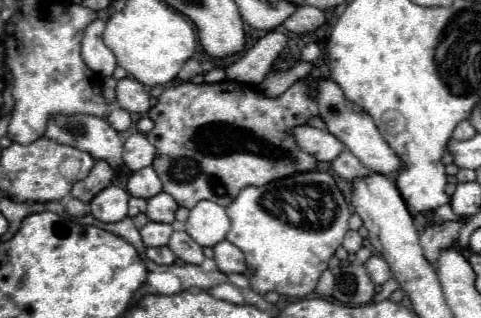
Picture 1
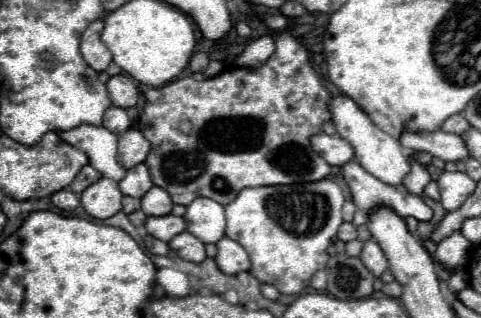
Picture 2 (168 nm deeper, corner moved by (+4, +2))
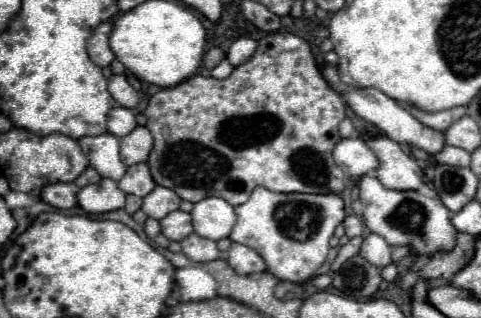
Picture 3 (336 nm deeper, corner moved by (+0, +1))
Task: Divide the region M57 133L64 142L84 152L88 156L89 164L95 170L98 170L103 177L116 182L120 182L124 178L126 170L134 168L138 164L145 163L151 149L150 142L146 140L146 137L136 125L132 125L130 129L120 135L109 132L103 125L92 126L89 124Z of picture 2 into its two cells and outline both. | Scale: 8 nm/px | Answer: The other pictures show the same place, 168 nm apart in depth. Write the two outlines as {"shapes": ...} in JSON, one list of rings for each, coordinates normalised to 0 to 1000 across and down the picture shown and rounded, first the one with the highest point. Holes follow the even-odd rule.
{"shapes":[[[[185,390],[119,418],[133,447],[175,478],[185,516],[214,557],[241,572],[258,560],[262,531],[243,500],[245,425],[227,415],[214,393]]],[[[283,393],[245,425],[243,500],[262,535],[301,513],[312,469],[312,447]]]]}

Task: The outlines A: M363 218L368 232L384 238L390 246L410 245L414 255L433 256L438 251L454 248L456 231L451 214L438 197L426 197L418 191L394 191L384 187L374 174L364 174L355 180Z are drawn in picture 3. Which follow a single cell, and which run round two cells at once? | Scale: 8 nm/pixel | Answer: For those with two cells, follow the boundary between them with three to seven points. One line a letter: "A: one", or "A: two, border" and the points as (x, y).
A: one

